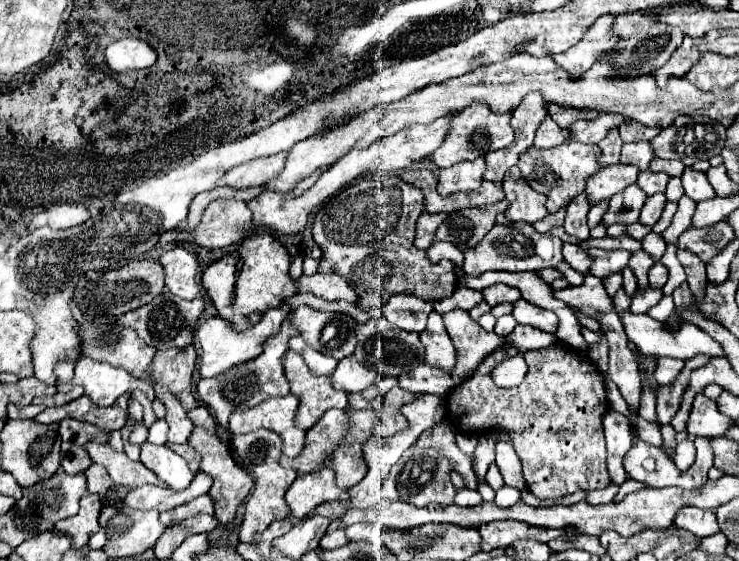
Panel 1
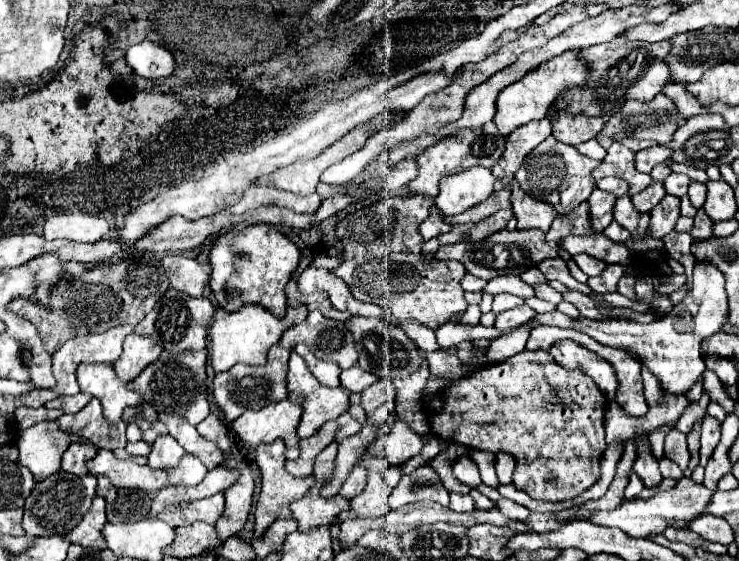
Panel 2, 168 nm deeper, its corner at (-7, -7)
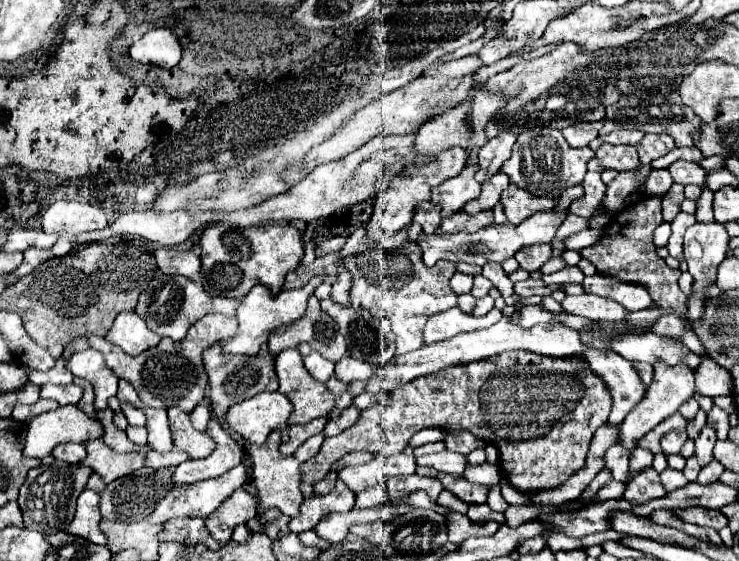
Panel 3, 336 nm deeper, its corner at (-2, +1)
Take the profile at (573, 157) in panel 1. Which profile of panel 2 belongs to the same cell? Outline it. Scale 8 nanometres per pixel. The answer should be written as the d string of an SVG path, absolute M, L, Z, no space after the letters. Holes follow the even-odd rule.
M548 136L540 146L536 146L522 162L516 172L516 182L520 182L522 190L536 200L552 204L560 214L572 212L580 202L588 200L596 182L592 178L592 170L598 166L598 160L582 156L574 146L566 146L558 142L554 136Z

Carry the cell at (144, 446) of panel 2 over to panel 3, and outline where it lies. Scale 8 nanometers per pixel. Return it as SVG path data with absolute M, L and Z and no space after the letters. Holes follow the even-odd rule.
M127 428L125 430L127 432L127 438L131 440L131 442L135 442L135 444L139 444L139 446L145 446L147 444L147 430L145 428Z

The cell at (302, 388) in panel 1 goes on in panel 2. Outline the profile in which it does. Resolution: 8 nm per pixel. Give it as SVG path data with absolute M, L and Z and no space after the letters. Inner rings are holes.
M292 352L290 354L290 370L288 370L288 400L302 404L302 420L298 424L298 438L310 438L324 422L336 420L342 412L348 410L348 392L344 388L326 388L322 386L308 370L306 362Z

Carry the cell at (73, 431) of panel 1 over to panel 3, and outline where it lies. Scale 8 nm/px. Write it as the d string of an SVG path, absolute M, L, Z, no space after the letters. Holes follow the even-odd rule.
M67 442L67 444L59 444L53 450L53 458L55 460L63 460L69 464L79 464L85 458L85 446L83 444L75 444L75 442Z

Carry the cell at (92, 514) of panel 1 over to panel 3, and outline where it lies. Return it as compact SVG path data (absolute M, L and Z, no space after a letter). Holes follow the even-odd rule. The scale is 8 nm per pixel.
M85 488L77 500L77 512L67 532L73 536L81 536L93 544L107 544L105 534L99 530L99 522L99 494Z

